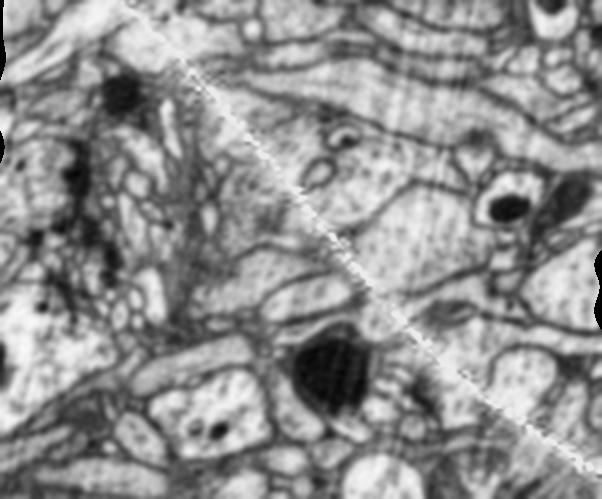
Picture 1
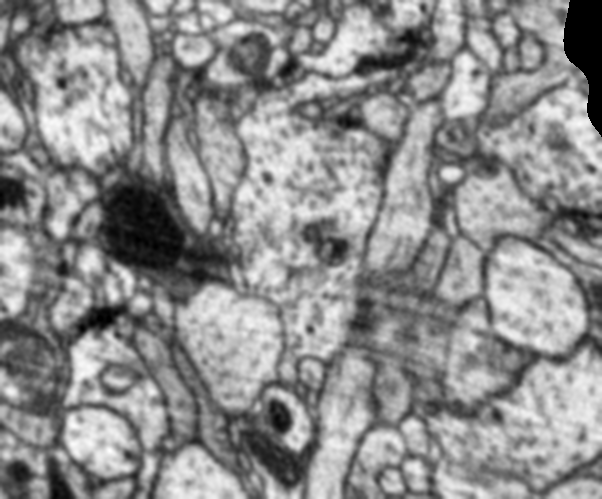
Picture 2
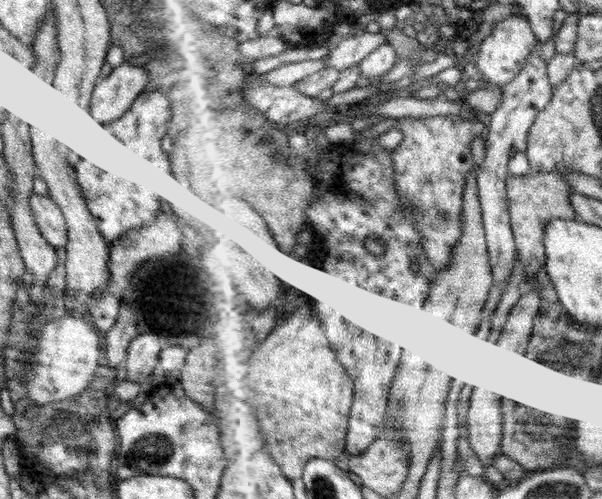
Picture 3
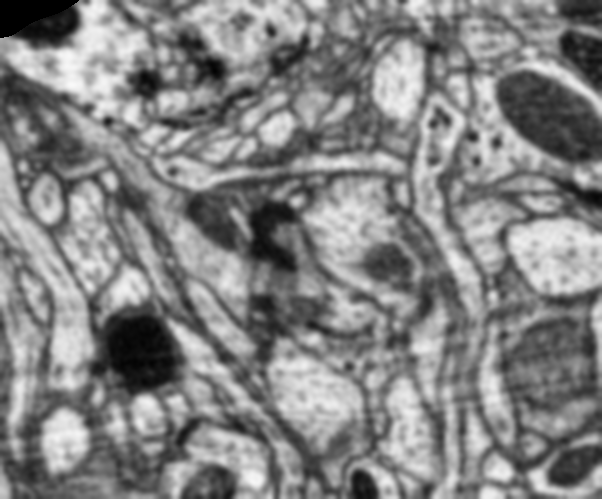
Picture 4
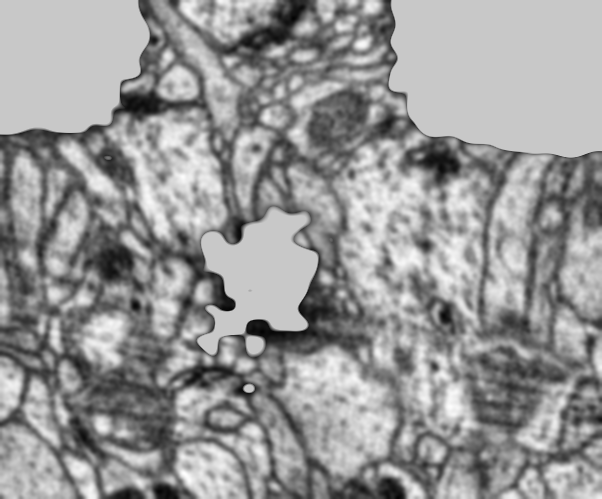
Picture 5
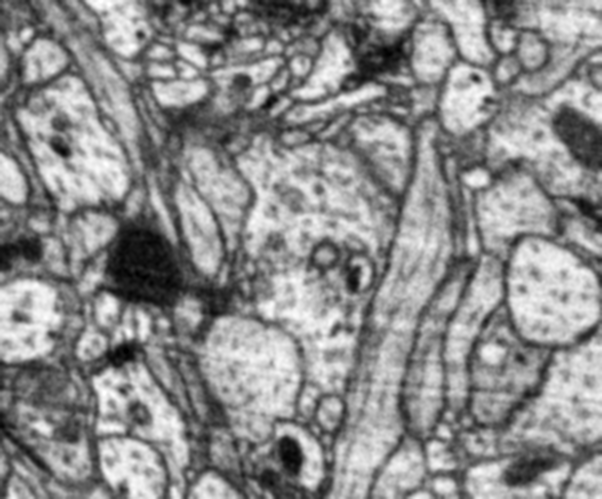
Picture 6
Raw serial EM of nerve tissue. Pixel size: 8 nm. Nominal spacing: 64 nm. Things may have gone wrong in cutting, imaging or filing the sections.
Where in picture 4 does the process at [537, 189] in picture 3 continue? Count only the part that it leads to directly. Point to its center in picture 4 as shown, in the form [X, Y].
[483, 220]

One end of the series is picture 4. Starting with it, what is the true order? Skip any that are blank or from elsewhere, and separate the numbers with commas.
4, 3, 1, 6, 2, 5

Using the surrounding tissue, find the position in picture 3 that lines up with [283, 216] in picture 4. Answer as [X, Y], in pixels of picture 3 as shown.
[366, 156]

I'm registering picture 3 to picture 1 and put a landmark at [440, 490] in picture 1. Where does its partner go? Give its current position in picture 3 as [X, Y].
[57, 418]

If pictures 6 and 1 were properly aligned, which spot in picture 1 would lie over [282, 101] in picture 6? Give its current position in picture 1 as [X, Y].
[168, 208]

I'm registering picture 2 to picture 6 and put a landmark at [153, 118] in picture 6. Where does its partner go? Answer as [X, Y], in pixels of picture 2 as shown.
[169, 73]

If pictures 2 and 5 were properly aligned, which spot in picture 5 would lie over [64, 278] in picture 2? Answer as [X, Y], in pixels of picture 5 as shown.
[170, 346]

